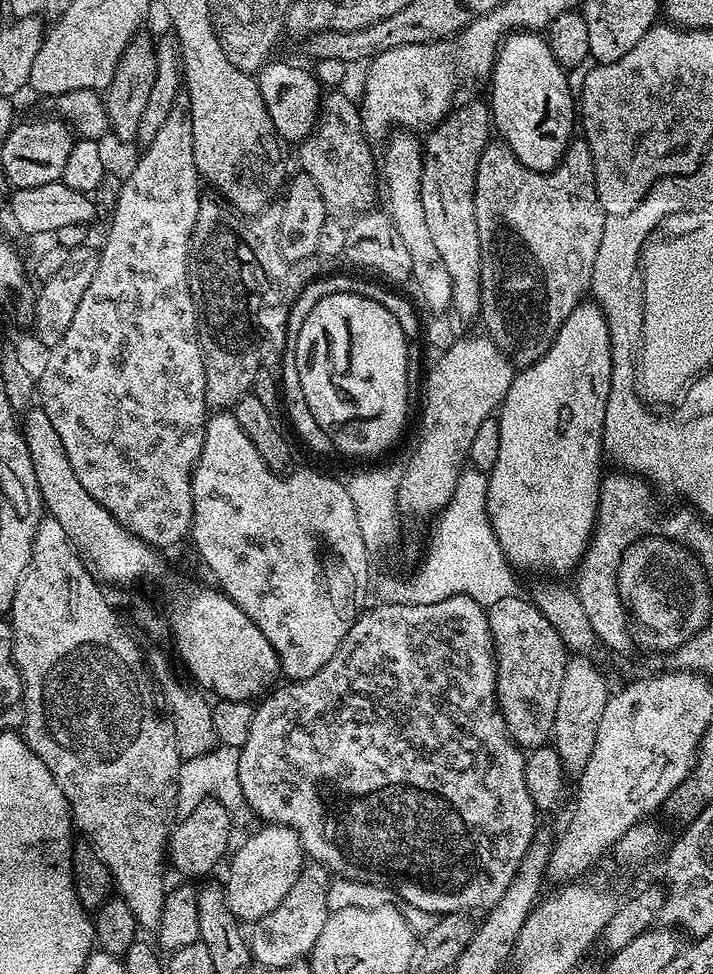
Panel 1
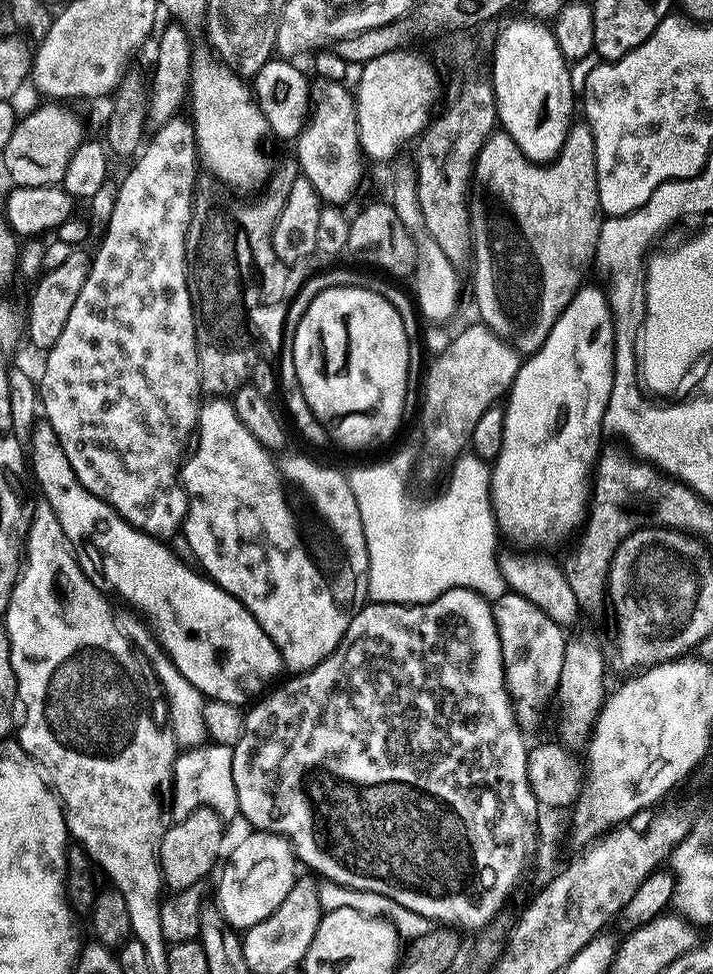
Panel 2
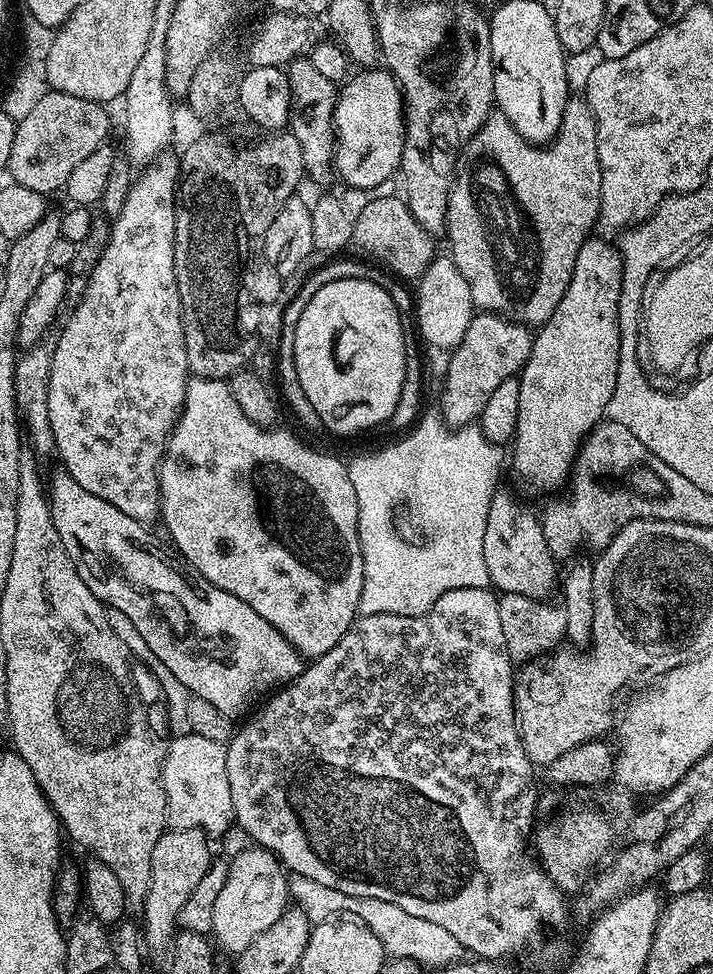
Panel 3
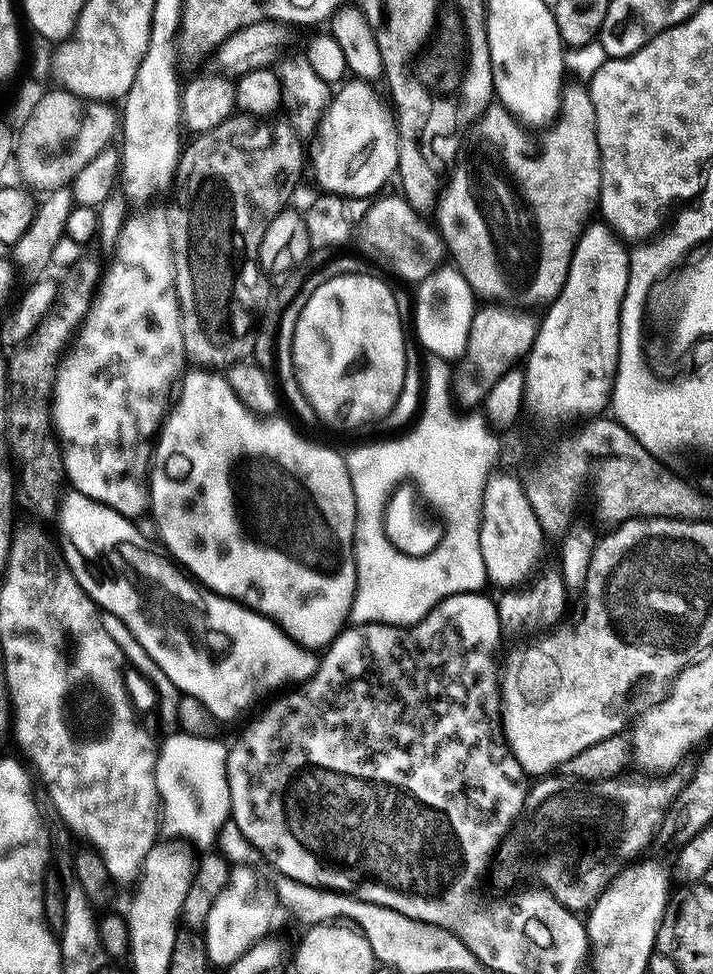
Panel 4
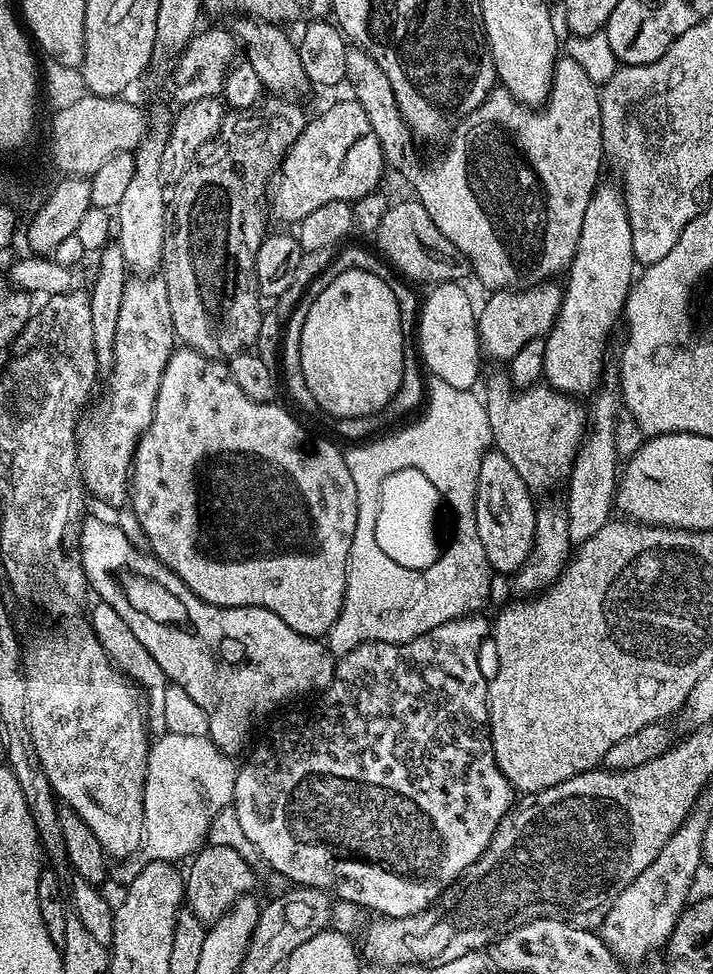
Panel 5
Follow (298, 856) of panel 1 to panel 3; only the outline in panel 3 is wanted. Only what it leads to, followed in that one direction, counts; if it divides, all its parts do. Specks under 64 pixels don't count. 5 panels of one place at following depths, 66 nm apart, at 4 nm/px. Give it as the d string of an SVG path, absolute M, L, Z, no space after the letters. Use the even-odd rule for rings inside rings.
M249 846L244 852L233 855L228 864L226 886L218 893L218 902L214 902L211 935L215 943L233 954L246 950L264 930L282 918L284 909L289 907L288 881L284 865L273 852Z

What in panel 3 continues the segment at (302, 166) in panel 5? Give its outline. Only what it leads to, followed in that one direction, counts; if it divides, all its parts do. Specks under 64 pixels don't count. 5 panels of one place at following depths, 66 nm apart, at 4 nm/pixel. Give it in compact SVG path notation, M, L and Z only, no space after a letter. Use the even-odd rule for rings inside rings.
M380 66L361 72L364 73L357 80L349 79L343 85L345 88L339 89L334 101L334 169L336 168L337 174L340 175L341 182L349 184L352 188L376 188L379 184L386 183L392 175L397 175L404 149L406 109L400 86L391 72Z

